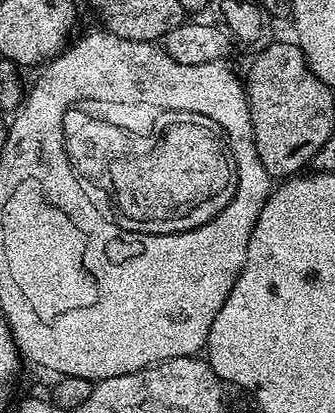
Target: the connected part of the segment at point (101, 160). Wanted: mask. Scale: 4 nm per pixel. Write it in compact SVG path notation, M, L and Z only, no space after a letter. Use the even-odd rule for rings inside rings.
M80 97L67 108L61 117L61 153L81 193L86 180L104 180L100 190L112 194L116 212L122 216L112 224L128 226L130 232L144 232L153 238L197 231L220 220L224 207L240 197L242 160L238 146L231 145L215 116L201 114L197 108L164 108L163 104L144 100L100 100L100 108L104 108L102 126L96 118L98 97Z

